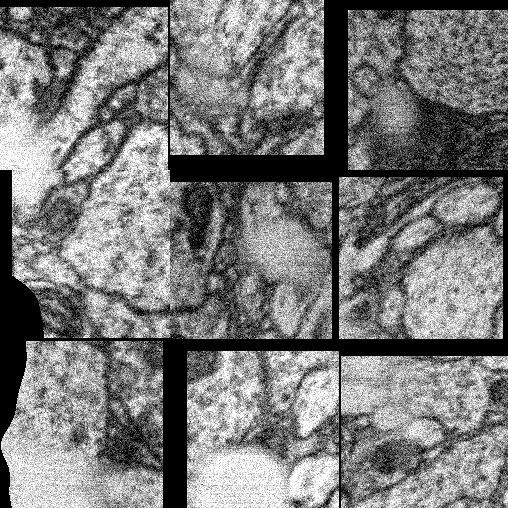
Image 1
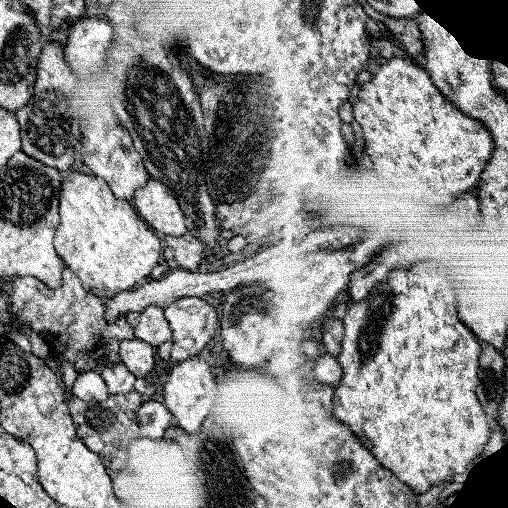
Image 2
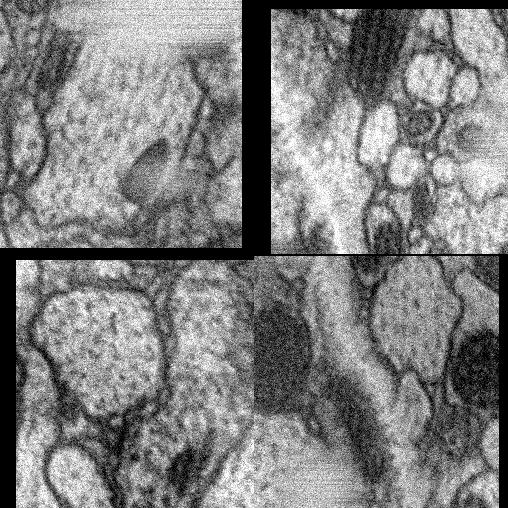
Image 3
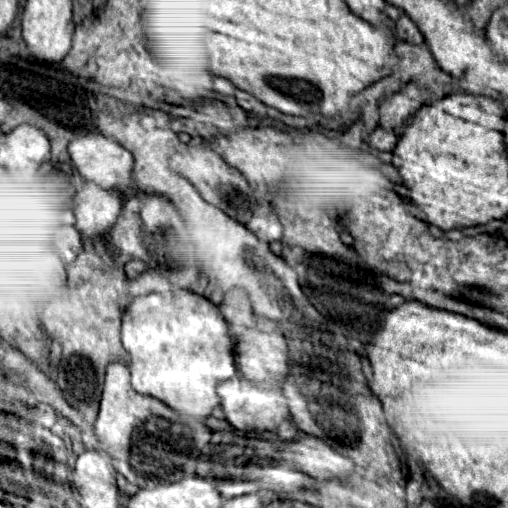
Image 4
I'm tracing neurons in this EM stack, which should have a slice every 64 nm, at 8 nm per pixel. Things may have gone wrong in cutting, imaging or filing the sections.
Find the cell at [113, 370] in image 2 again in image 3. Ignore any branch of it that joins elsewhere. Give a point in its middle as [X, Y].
[444, 169]

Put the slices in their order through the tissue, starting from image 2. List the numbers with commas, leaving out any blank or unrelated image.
2, 1, 4, 3

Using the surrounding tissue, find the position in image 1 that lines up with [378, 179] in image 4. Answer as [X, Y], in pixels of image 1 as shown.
[256, 85]

